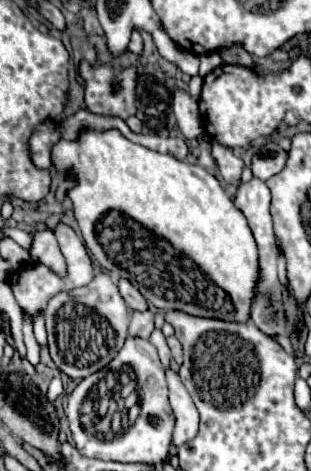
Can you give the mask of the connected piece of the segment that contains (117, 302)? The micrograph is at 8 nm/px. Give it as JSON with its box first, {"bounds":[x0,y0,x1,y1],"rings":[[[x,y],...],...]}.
{"bounds":[44,272,130,378],"rings":[[[100,272],[90,284],[68,292],[58,292],[50,298],[44,316],[50,356],[58,370],[70,378],[86,378],[108,366],[108,362],[120,352],[128,332],[130,310],[112,278]]]}

